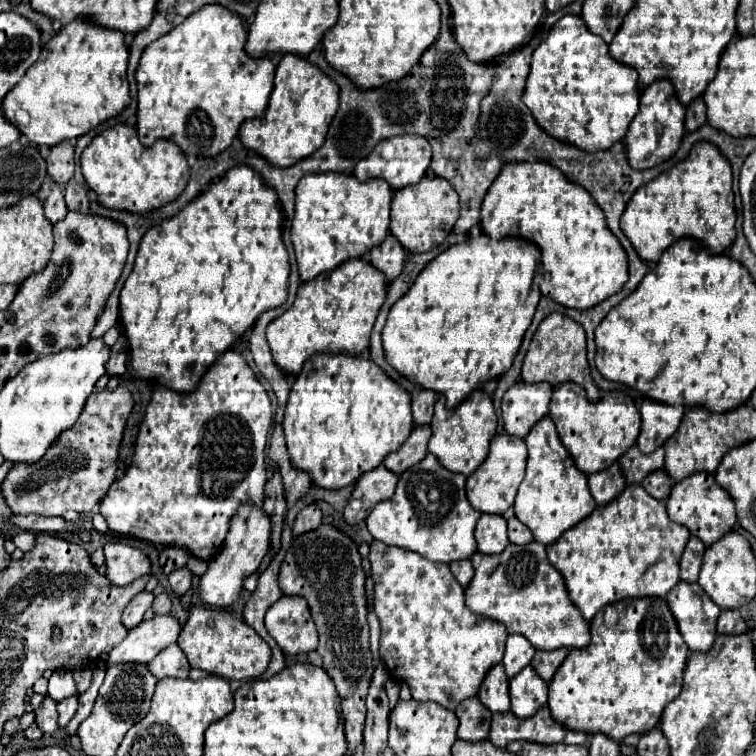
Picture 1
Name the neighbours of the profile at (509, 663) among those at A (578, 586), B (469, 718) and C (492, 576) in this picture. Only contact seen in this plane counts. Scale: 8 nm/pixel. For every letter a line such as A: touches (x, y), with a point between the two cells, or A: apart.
A: apart
B: apart
C: touches (526, 638)

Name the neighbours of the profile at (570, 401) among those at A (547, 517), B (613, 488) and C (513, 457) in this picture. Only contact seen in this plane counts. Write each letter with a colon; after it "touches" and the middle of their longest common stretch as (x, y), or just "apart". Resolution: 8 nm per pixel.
A: touches (565, 446)
B: touches (602, 469)
C: apart

